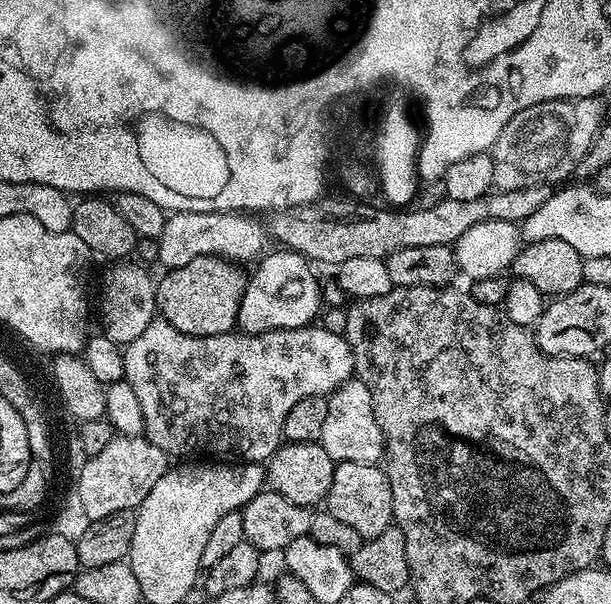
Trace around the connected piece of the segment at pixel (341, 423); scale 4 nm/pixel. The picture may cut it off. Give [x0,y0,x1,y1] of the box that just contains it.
[319,379,385,465]

